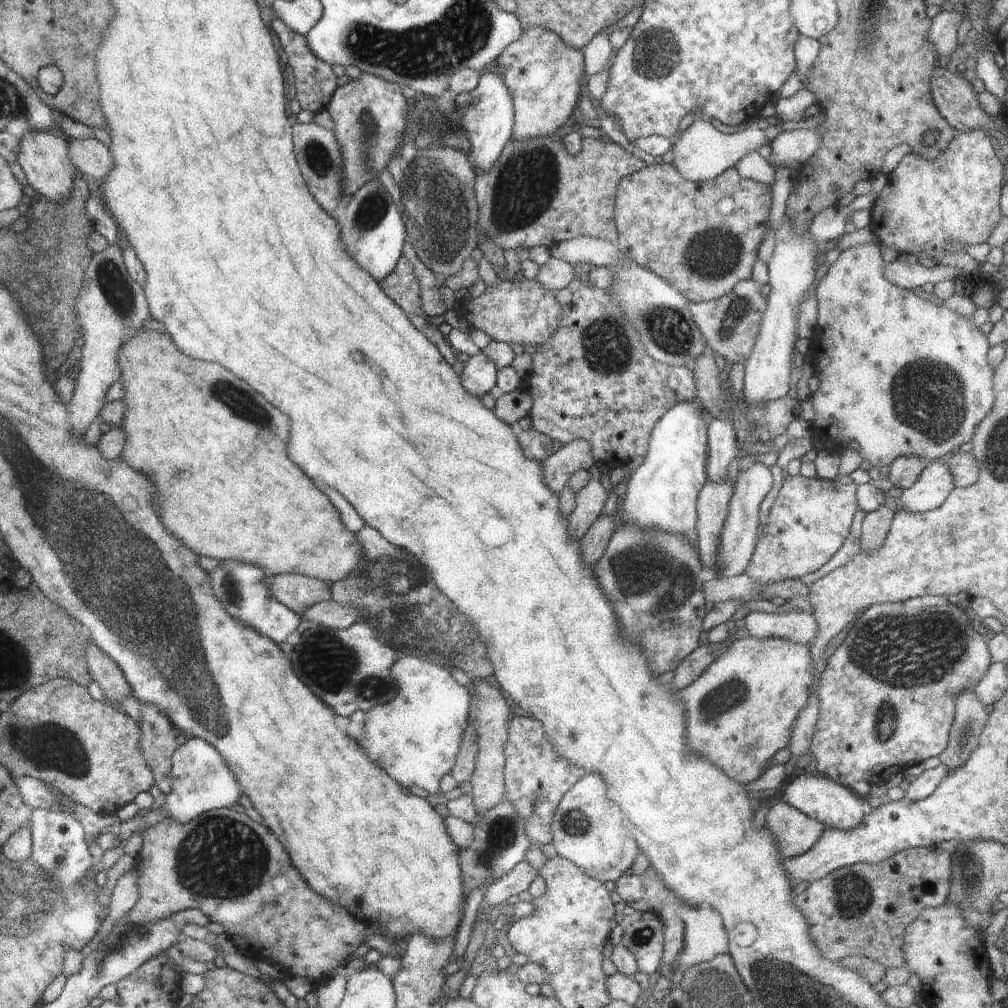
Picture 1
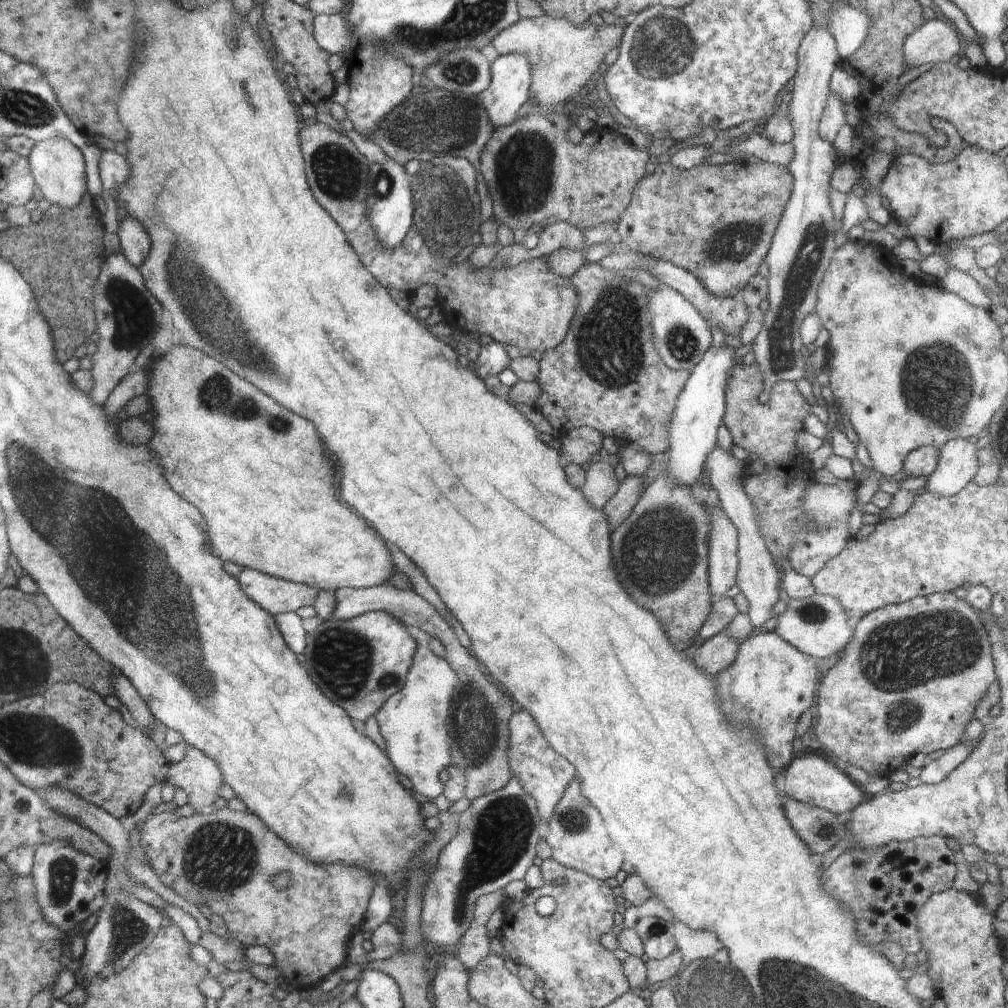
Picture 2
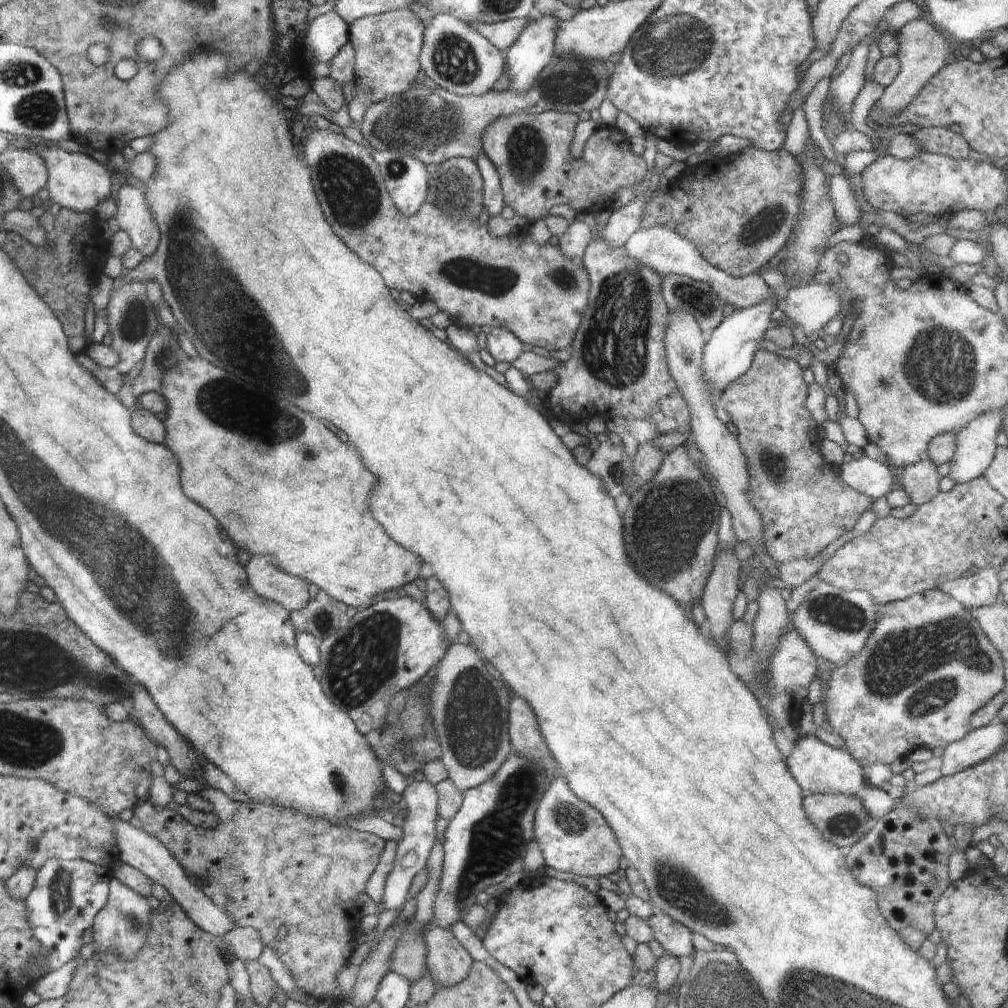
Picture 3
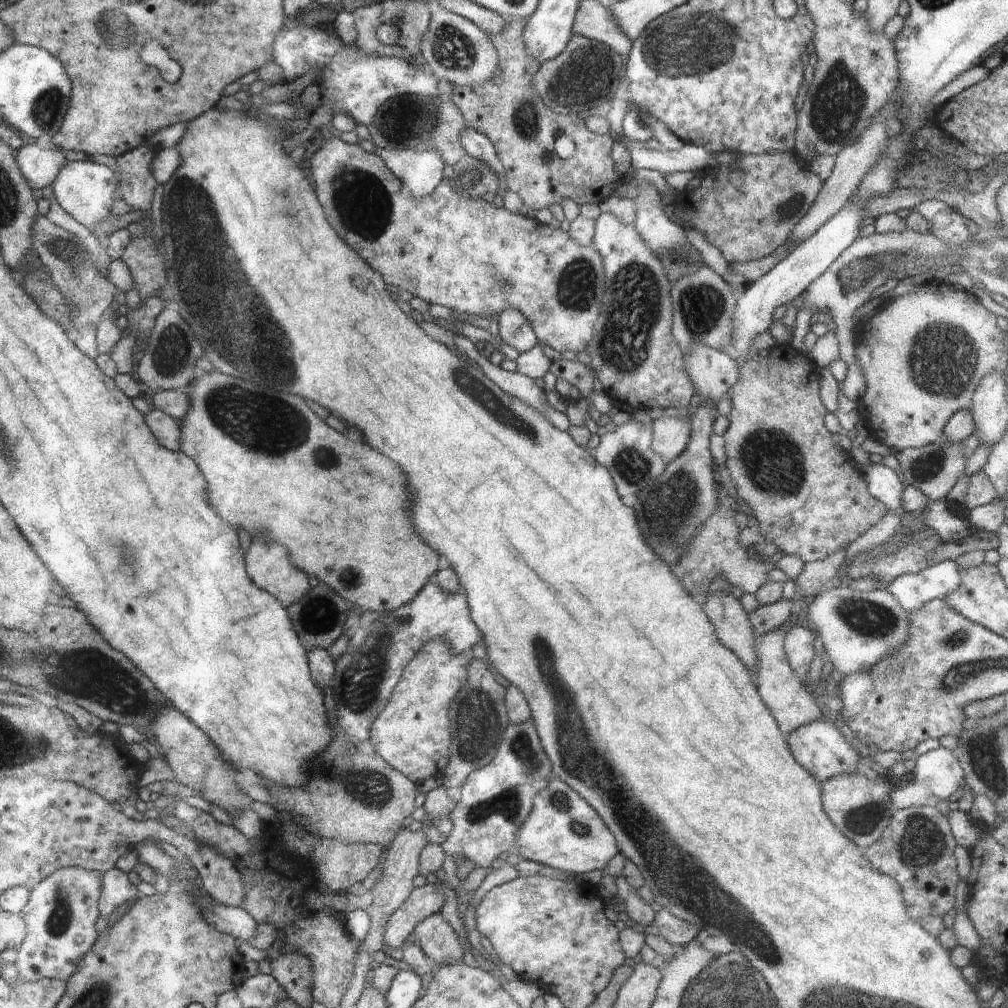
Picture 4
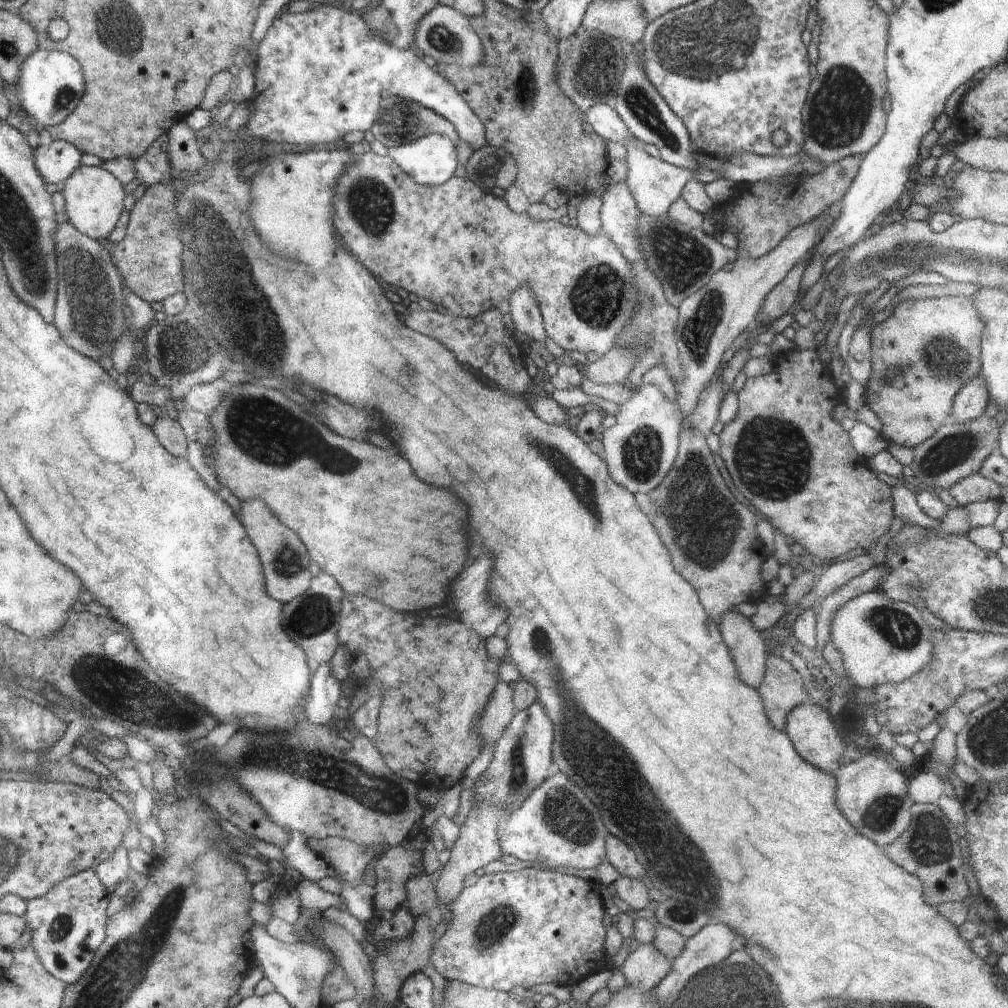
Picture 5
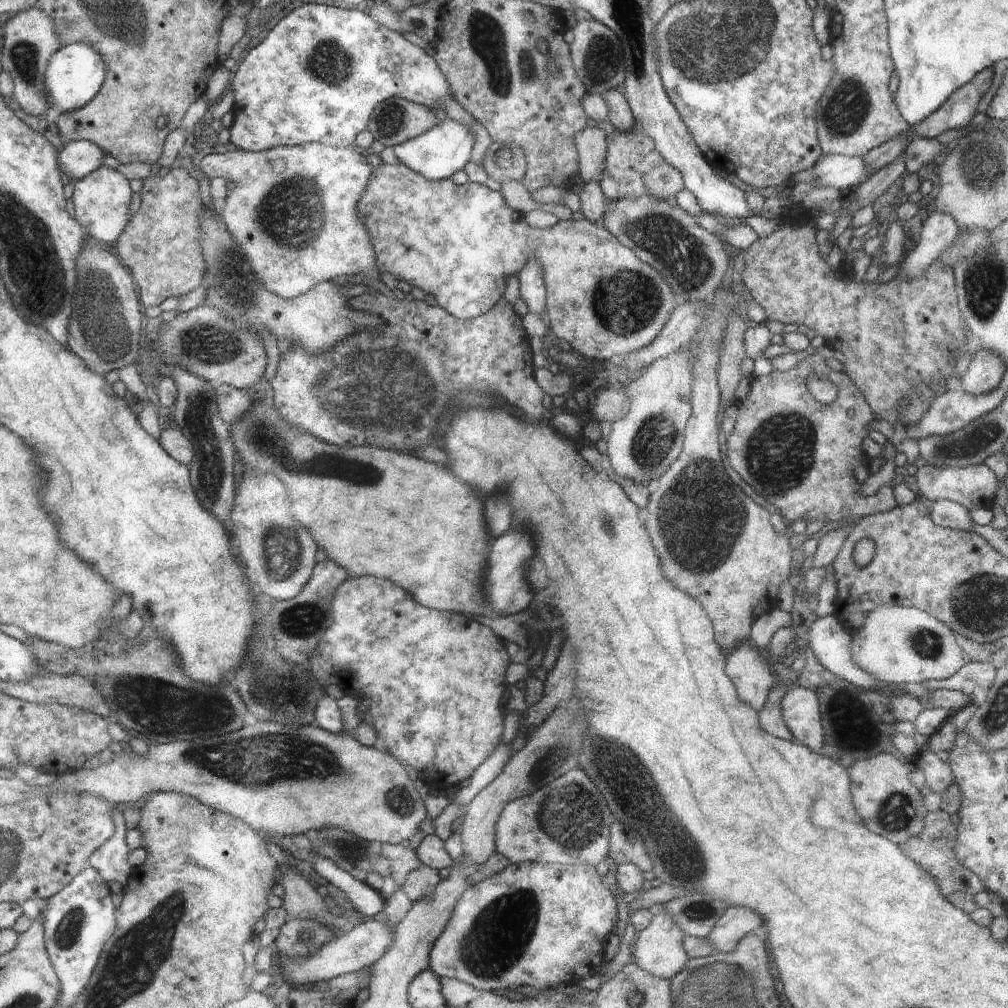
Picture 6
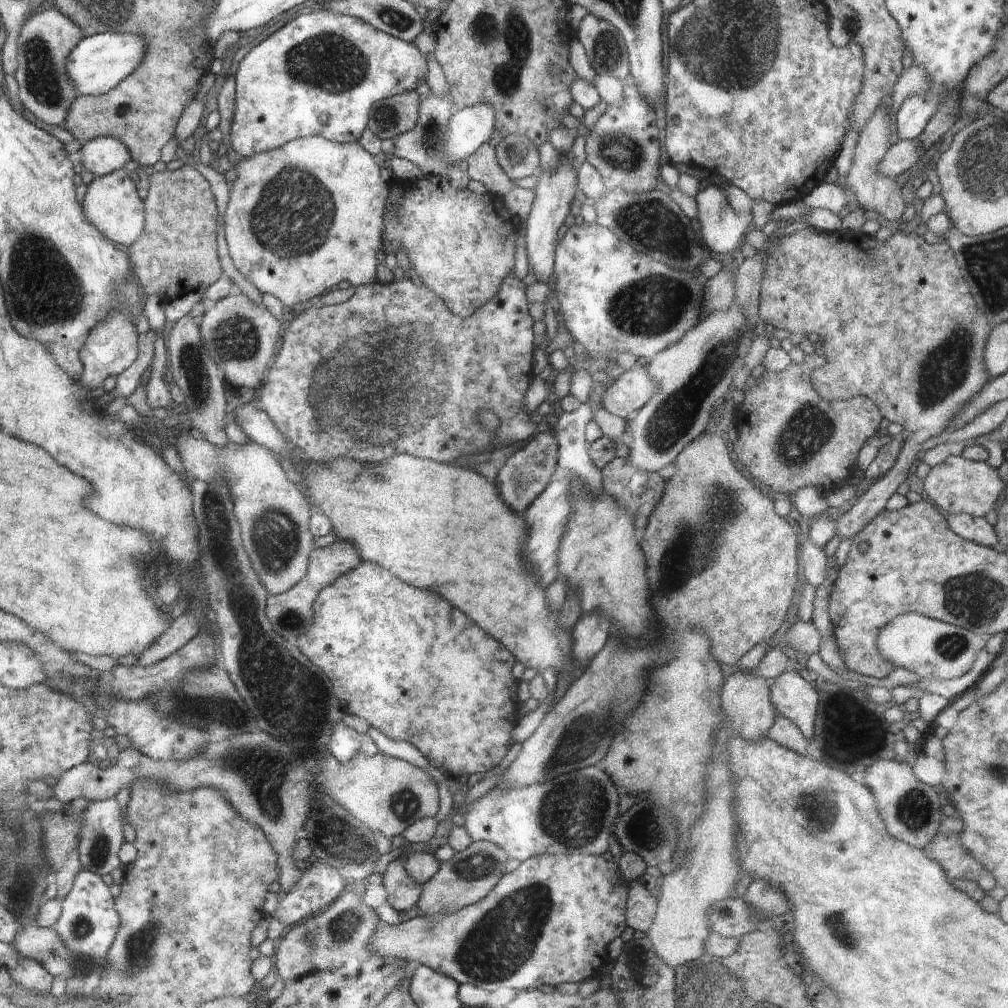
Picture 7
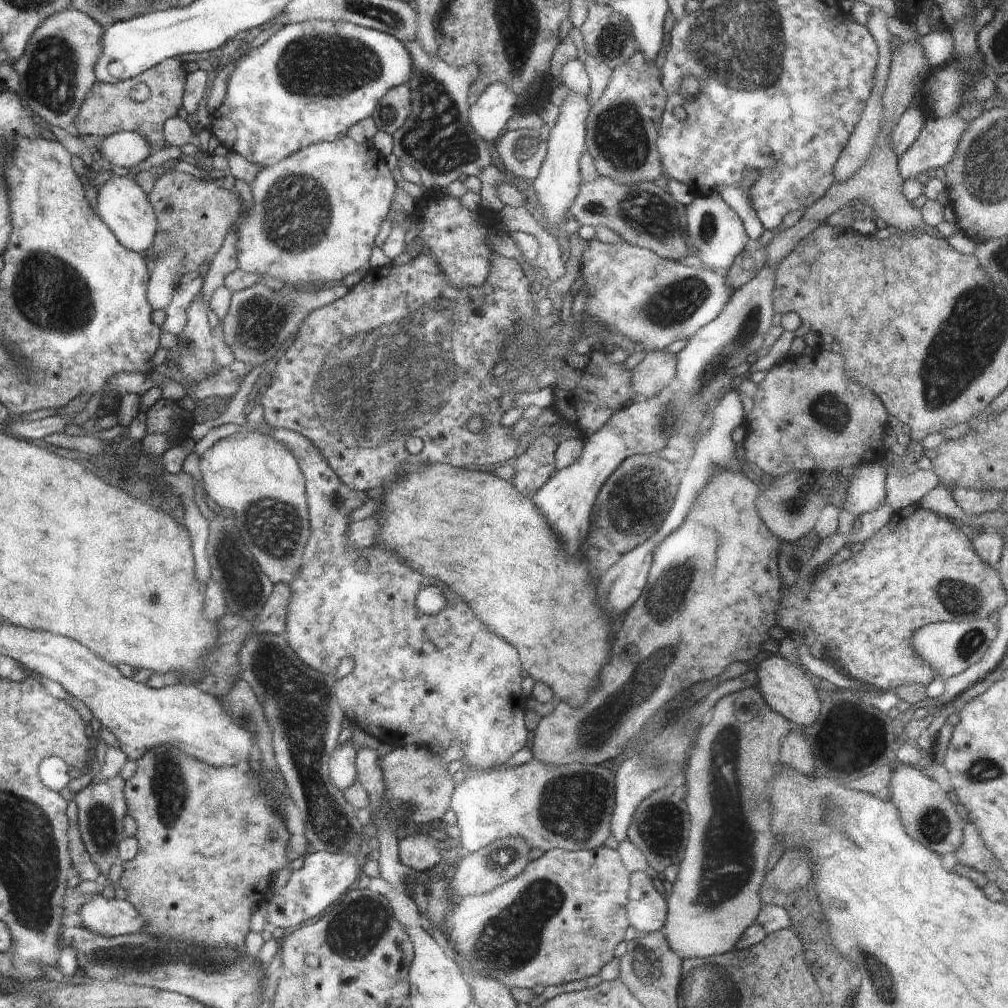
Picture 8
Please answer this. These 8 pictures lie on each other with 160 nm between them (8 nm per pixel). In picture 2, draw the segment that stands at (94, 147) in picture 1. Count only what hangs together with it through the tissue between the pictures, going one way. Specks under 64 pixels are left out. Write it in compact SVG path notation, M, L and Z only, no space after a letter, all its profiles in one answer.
M100 149L97 169L104 189L114 190L128 183L131 179L130 164L127 157L117 151Z

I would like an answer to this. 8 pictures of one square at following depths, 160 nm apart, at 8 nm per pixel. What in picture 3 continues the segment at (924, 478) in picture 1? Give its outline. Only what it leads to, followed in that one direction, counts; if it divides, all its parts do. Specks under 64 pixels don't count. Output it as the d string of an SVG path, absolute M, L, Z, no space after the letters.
M997 411L996 413L982 413L974 420L971 420L960 432L955 436L955 451L950 464L949 477L954 480L956 485L969 483L971 480L982 477L984 471L990 466L996 445L996 435L1001 430L1001 422L1004 413Z

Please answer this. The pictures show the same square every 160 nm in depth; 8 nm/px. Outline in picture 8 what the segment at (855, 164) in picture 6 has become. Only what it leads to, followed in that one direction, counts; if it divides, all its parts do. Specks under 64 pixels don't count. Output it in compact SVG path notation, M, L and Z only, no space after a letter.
M956 113L926 120L916 140L897 159L897 169L903 180L916 179L920 172L946 166L968 125Z

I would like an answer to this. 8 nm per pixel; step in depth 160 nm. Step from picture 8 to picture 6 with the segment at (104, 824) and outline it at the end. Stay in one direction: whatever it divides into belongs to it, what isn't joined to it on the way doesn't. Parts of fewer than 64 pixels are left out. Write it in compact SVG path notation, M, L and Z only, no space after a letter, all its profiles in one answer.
M111 806L110 816L113 816L113 821L116 827L113 836L102 844L98 851L90 856L89 867L97 869L102 877L106 878L106 882L118 882L119 888L122 890L128 882L130 876L130 865L128 862L130 852L126 846L126 826L124 826L124 814L120 814L117 806Z

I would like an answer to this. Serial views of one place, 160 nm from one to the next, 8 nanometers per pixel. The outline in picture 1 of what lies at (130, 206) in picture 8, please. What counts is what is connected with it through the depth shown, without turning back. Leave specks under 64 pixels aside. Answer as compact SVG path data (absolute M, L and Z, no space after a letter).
M46 131L29 132L20 139L20 152L17 158L30 186L39 192L41 198L60 200L67 195L76 169L70 162L68 144L62 134L48 134Z

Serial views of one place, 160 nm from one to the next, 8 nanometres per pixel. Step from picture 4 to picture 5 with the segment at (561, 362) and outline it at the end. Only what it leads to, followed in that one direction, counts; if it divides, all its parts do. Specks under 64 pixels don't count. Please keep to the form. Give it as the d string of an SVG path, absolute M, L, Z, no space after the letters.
M612 347L598 360L583 366L582 376L587 376L596 384L624 385L634 364L635 353L630 349Z

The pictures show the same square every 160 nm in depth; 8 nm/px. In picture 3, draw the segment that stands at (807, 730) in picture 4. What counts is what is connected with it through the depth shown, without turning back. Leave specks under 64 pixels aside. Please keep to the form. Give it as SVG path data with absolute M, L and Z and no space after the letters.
M812 734L801 736L796 740L786 762L804 797L812 793L857 796L866 783L865 776L862 775L862 766L845 748L828 746Z

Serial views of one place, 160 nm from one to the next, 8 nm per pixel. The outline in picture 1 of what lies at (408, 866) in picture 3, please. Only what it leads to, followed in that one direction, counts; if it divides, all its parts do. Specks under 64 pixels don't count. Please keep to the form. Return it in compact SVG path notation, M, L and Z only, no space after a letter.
M401 652L393 664L392 673L398 683L397 695L390 702L366 711L362 735L353 739L371 759L381 764L394 780L406 785L406 788L418 786L429 793L438 792L440 776L451 772L456 764L456 754L460 752L460 738L468 722L468 706L471 706L470 694L454 680L445 663L434 664Z

